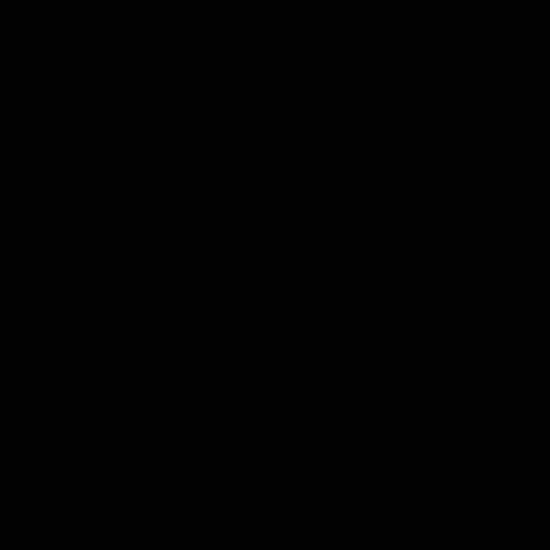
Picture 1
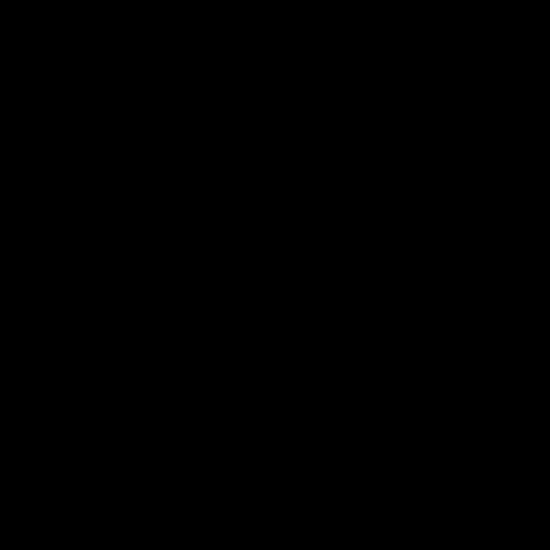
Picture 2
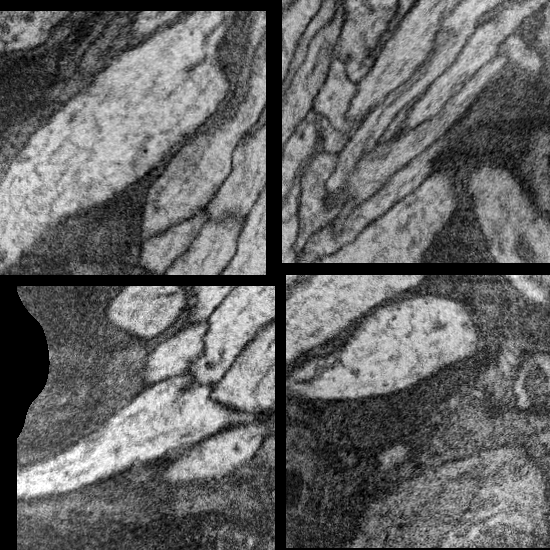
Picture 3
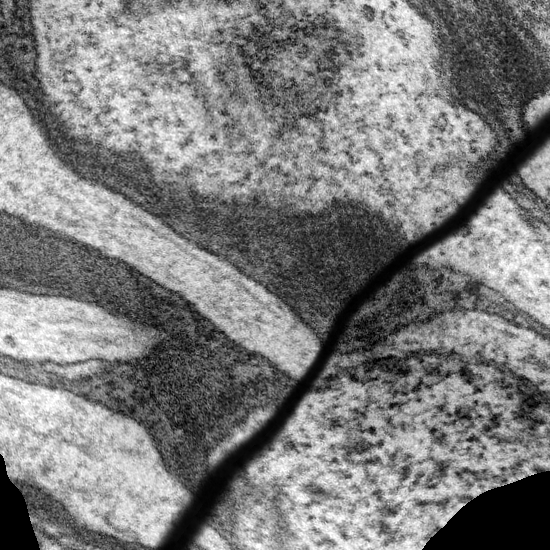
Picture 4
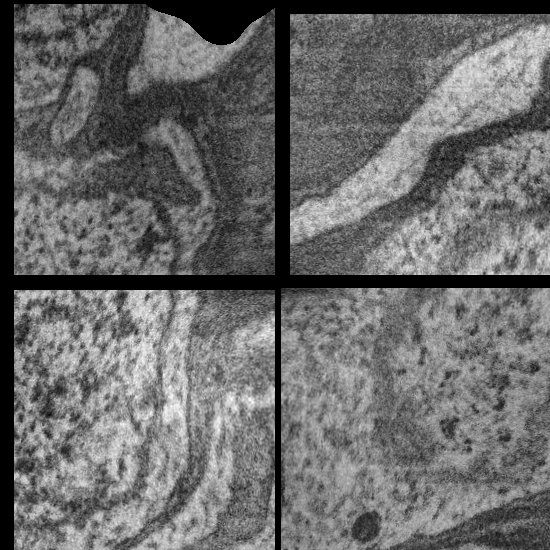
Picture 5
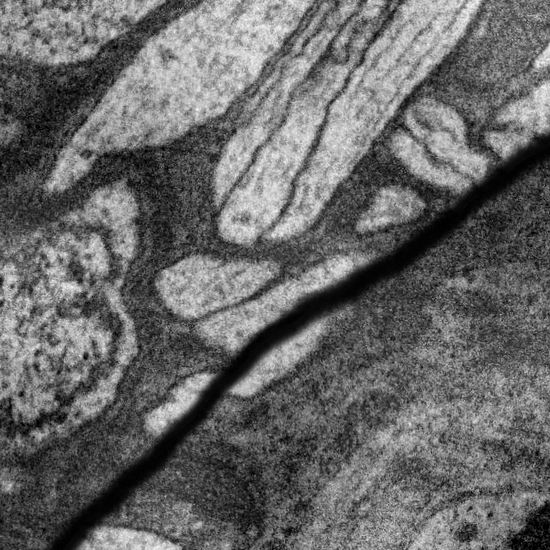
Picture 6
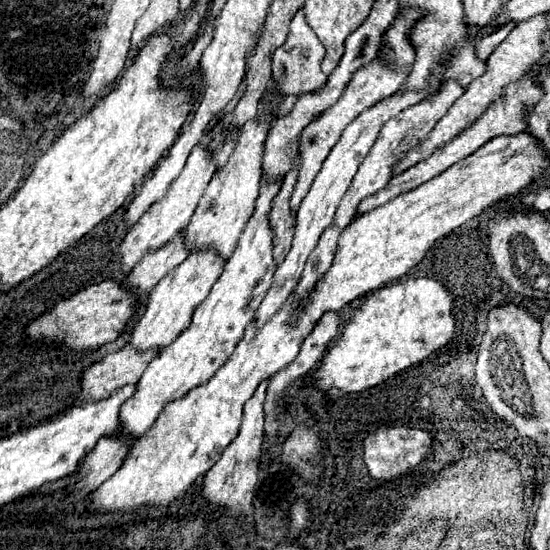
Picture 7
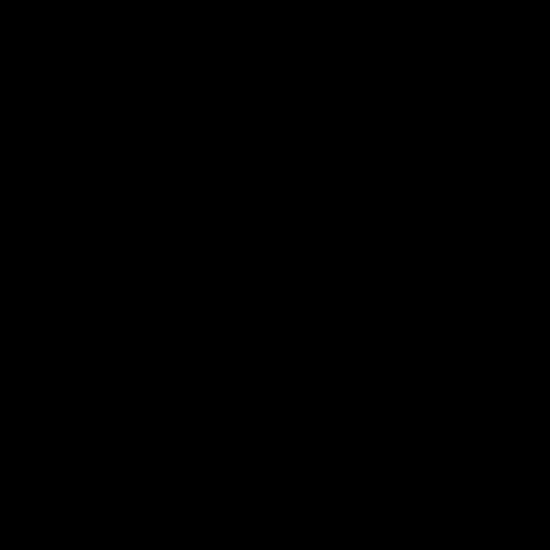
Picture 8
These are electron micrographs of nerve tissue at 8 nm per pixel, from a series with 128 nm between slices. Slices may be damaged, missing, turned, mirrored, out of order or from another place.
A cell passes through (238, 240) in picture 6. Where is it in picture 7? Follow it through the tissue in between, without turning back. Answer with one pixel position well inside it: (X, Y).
(172, 303)

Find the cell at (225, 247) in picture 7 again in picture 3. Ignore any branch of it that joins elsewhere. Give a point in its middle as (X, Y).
(251, 165)

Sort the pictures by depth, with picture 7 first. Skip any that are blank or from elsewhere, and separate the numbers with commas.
7, 3, 6, 4, 5

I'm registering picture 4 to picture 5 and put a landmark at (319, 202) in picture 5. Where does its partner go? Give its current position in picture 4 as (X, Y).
(199, 299)

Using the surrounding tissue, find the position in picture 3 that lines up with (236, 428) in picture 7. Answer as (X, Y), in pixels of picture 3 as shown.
(268, 433)

